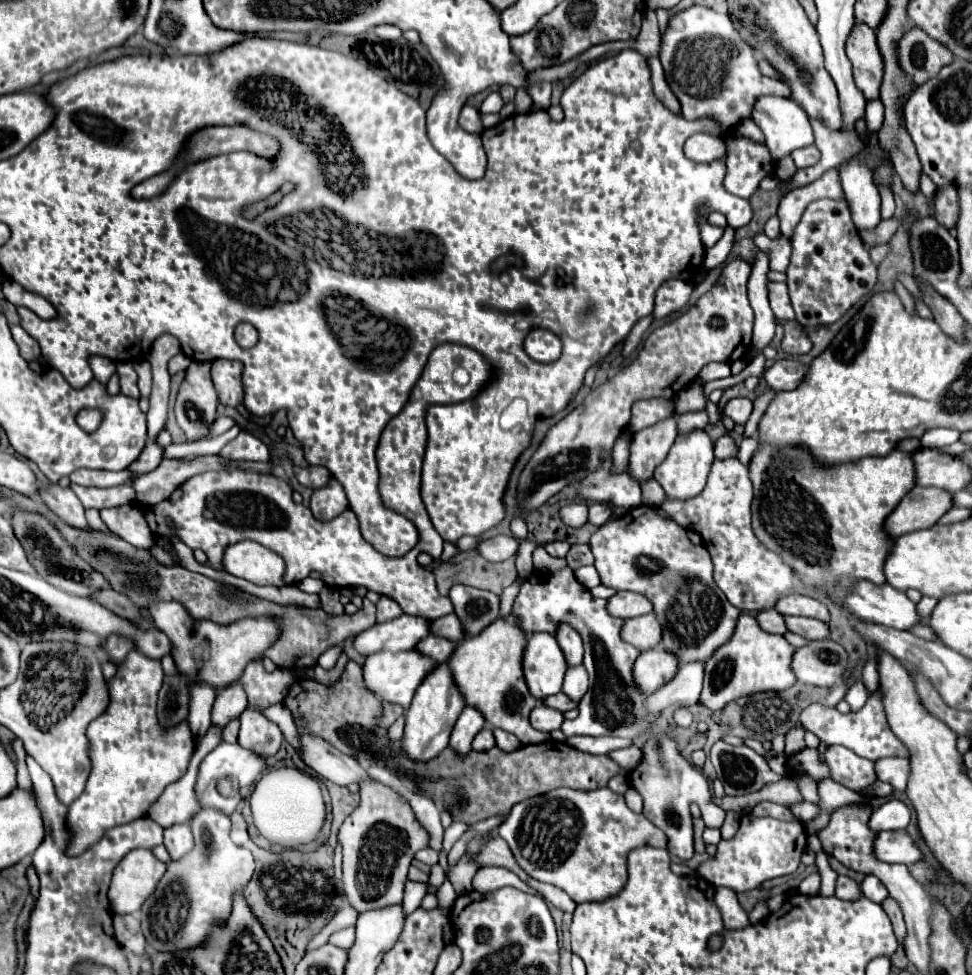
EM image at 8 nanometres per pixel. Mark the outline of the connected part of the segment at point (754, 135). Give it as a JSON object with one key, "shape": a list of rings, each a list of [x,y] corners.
{"shape":[[[744,121],[744,123],[738,127],[738,133],[744,135],[744,137],[748,137],[748,139],[754,141],[754,143],[764,143],[764,133],[756,127],[754,121]]]}

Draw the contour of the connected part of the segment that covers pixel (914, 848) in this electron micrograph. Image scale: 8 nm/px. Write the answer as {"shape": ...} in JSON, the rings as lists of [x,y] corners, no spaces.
{"shape":[[[884,831],[878,835],[874,843],[874,853],[880,861],[886,863],[916,863],[922,861],[924,855],[914,839],[906,831]]]}

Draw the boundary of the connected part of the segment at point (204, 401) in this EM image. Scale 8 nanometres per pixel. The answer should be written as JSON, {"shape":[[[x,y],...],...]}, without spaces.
{"shape":[[[192,363],[176,397],[176,421],[188,441],[206,439],[218,413],[218,393],[210,377],[210,363]]]}

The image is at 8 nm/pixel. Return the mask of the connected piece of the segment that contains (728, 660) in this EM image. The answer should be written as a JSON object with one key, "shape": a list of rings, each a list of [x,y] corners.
{"shape":[[[742,613],[732,639],[716,649],[716,653],[706,661],[700,703],[710,709],[722,709],[726,703],[744,695],[752,695],[756,691],[784,691],[792,687],[796,683],[790,667],[794,651],[796,647],[792,647],[782,635],[764,633],[754,617]]]}

